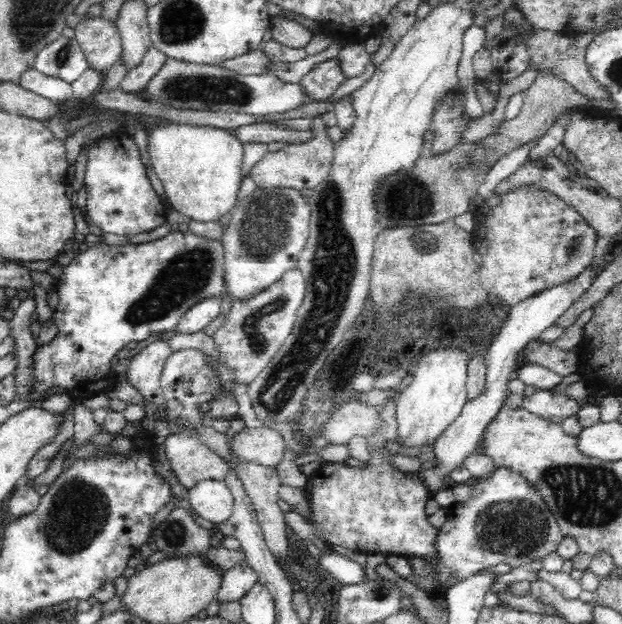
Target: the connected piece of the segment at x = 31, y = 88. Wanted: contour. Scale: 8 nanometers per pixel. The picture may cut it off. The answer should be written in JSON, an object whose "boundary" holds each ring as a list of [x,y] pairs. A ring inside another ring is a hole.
{"boundary":[[[35,67],[22,73],[21,87],[28,92],[37,93],[50,101],[65,105],[73,97],[73,90],[70,84],[62,79],[48,77],[40,73]]]}

